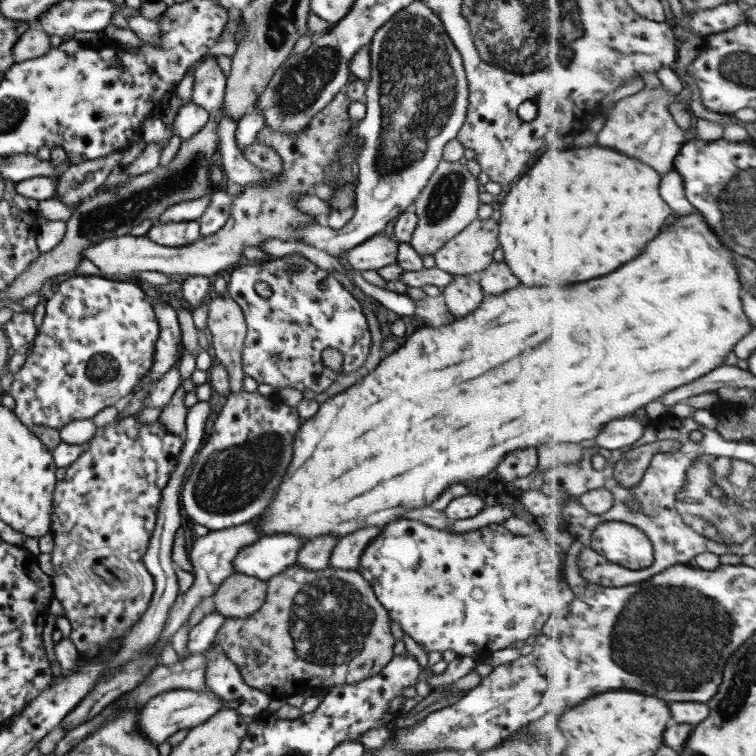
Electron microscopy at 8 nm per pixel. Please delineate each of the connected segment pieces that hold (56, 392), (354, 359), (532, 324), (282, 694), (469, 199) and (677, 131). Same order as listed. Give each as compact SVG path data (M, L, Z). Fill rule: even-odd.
M81 275L60 282L57 292L49 293L43 302L44 314L31 340L32 348L24 366L12 374L8 394L13 397L17 420L26 427L37 425L60 429L71 421L93 418L99 410L128 397L153 364L159 325L149 295L142 285L102 275Z
M300 255L271 257L268 262L253 264L253 266L237 265L229 272L225 294L241 307L246 326L241 352L241 368L244 376L253 378L257 384L269 384L276 390L293 387L301 392L307 388L307 390L320 393L327 389L339 375L322 364L321 352L323 350L333 348L343 355L341 366L343 373L357 370L369 355L371 337L359 302L329 274L329 271L317 268L315 264L311 264ZM256 282L265 282L269 286L271 289L269 298L261 298L257 295Z
M694 211L693 215L683 216L683 220L663 230L661 236L657 236L647 246L645 254L641 254L633 262L627 262L621 270L615 270L605 278L577 282L573 284L573 288L571 286L527 288L518 285L499 295L484 294L477 308L453 322L438 327L417 326L413 332L400 340L397 350L381 359L369 373L341 393L327 398L317 407L313 416L301 420L299 429L293 437L291 461L281 476L273 498L267 503L267 508L256 517L256 522L259 522L256 528L259 536L293 534L304 543L317 536L333 536L336 539L365 526L382 527L394 521L409 508L429 507L429 504L438 500L441 492L445 492L451 484L481 480L483 476L491 474L497 468L497 464L513 450L535 448L543 454L544 448L550 443L579 443L583 440L593 440L609 422L632 416L649 402L660 400L659 396L662 398L667 392L700 380L716 368L725 366L723 362L729 356L729 352L733 352L739 340L749 334L754 327L749 322L747 314L743 312L741 289L745 287L740 282L737 264L733 264L735 256L737 254L731 254L723 246L716 232L708 226L699 211Z
M293 564L267 578L265 585L265 598L259 610L247 618L224 618L215 644L239 669L243 682L260 690L270 700L285 700L307 688L327 691L335 685L361 681L381 672L393 656L394 638L389 614L356 570L331 566L323 570L305 570Z
M441 159L421 188L410 209L416 215L416 228L408 244L421 255L433 255L447 240L478 219L479 190L477 179L464 164Z
M663 85L656 88L644 88L637 94L622 98L614 103L603 130L599 132L599 144L621 150L629 156L635 156L661 174L673 170L673 162L679 157L680 150L687 143L685 129L681 128L670 111L670 104L677 100L677 94L669 92ZM647 130L647 132L645 132ZM639 134L639 136L635 136ZM647 134L647 136L641 136Z

